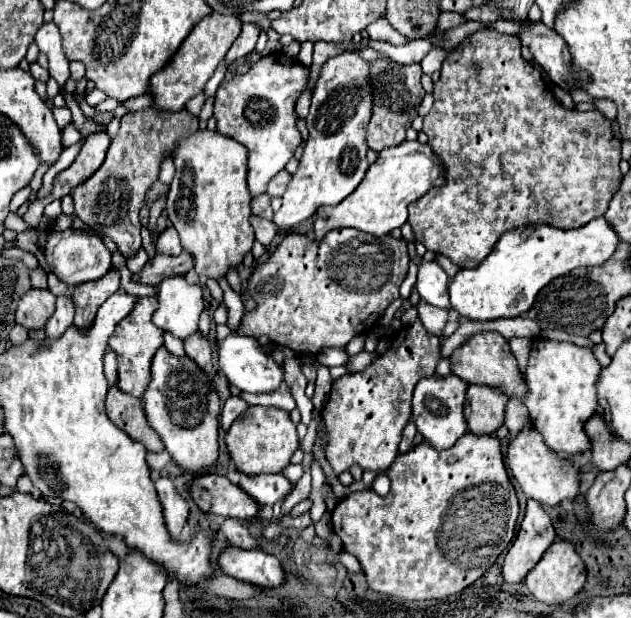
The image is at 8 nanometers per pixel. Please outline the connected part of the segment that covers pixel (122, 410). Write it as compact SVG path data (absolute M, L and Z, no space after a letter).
M113 384L107 392L105 406L107 406L107 416L113 420L113 424L117 424L117 428L127 432L133 440L141 442L151 452L163 450L161 438L147 424L143 404L139 398L123 392L117 384Z

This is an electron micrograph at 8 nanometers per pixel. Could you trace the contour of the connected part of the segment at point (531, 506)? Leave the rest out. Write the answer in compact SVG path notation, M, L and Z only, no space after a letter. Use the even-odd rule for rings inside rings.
M527 500L525 518L503 562L505 582L509 584L521 582L527 576L527 572L539 562L539 558L553 540L555 540L555 530L549 514L543 510L539 502Z

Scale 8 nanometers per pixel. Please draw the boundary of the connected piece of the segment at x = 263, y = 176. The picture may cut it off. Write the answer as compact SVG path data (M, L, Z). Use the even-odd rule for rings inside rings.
M285 52L263 56L245 74L223 82L215 94L215 118L221 134L239 140L249 150L249 190L253 196L267 190L269 180L285 168L293 158L295 148L301 144L301 134L295 128L295 100L307 84L309 72L299 60L289 58Z

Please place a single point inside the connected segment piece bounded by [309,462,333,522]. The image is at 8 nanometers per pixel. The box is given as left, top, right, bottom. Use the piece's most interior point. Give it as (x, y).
(320, 489)

